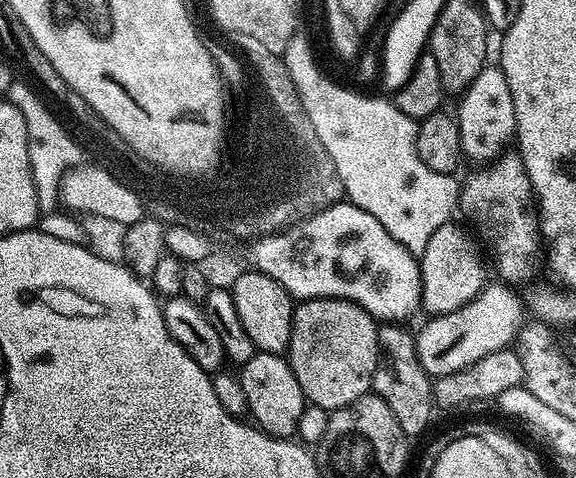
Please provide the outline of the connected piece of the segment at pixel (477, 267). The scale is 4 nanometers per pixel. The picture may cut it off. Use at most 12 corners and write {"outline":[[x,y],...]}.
{"outline":[[451,220],[419,257],[430,316],[475,300],[488,280],[479,241]]}

